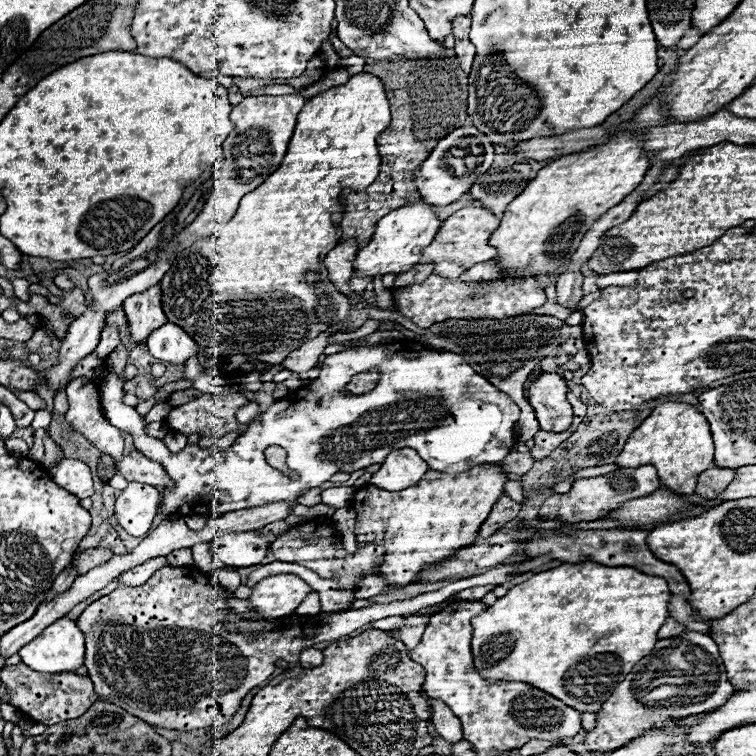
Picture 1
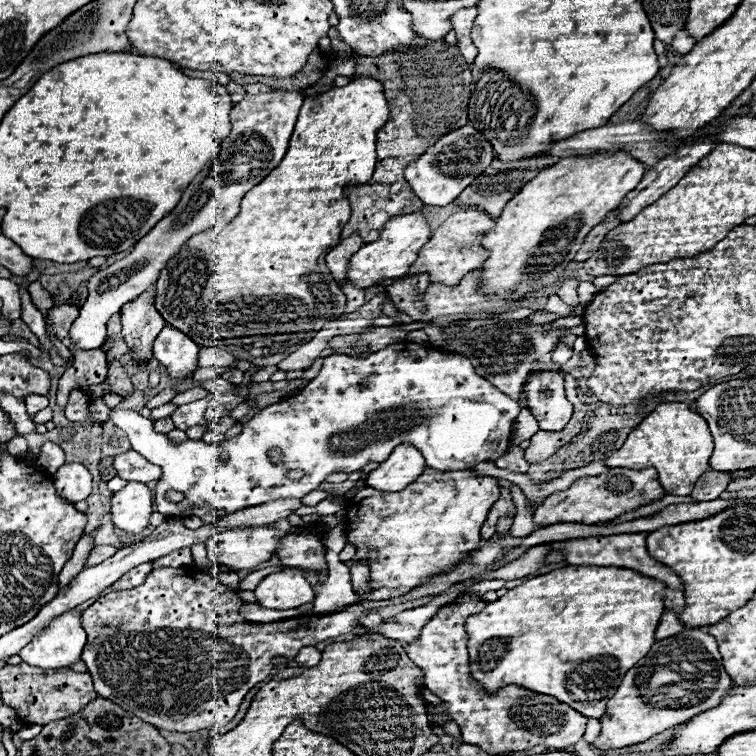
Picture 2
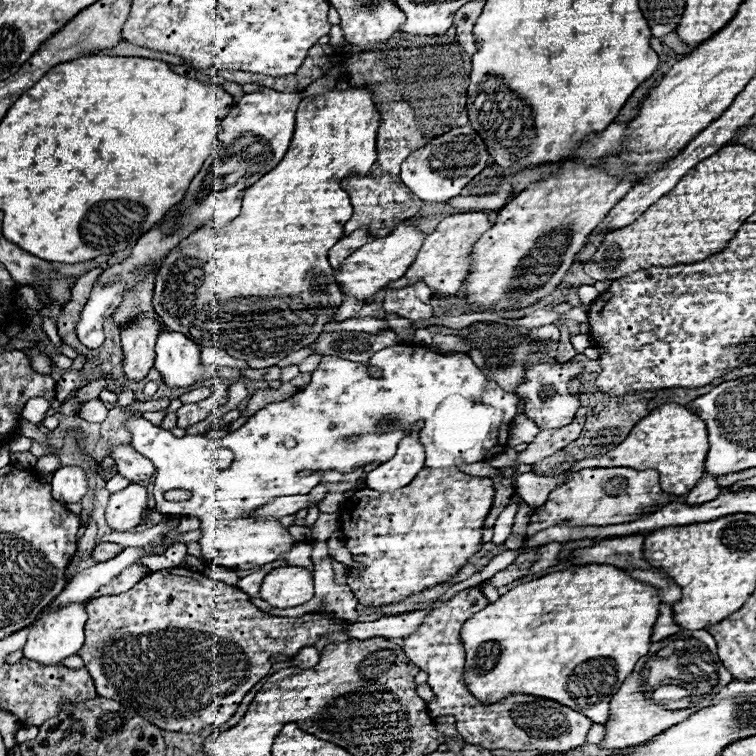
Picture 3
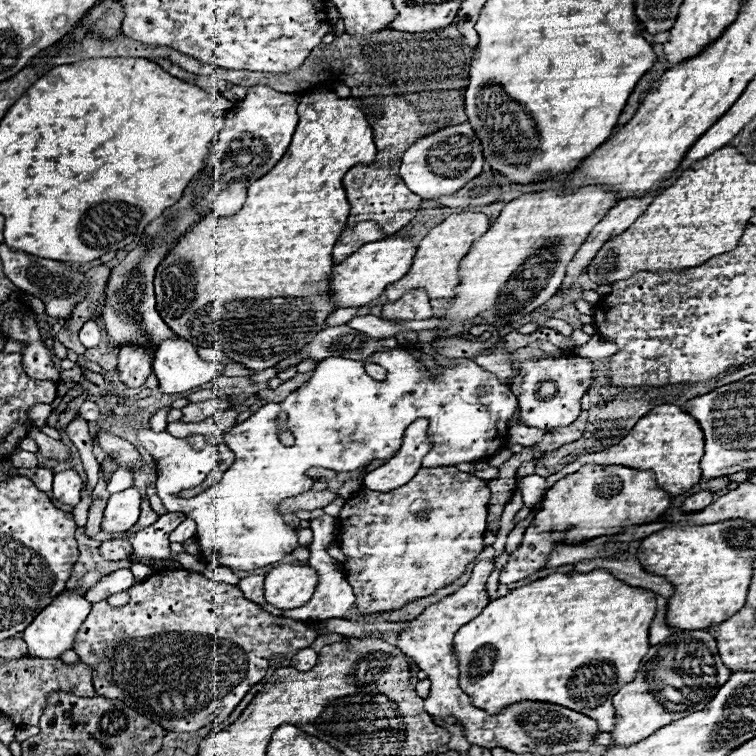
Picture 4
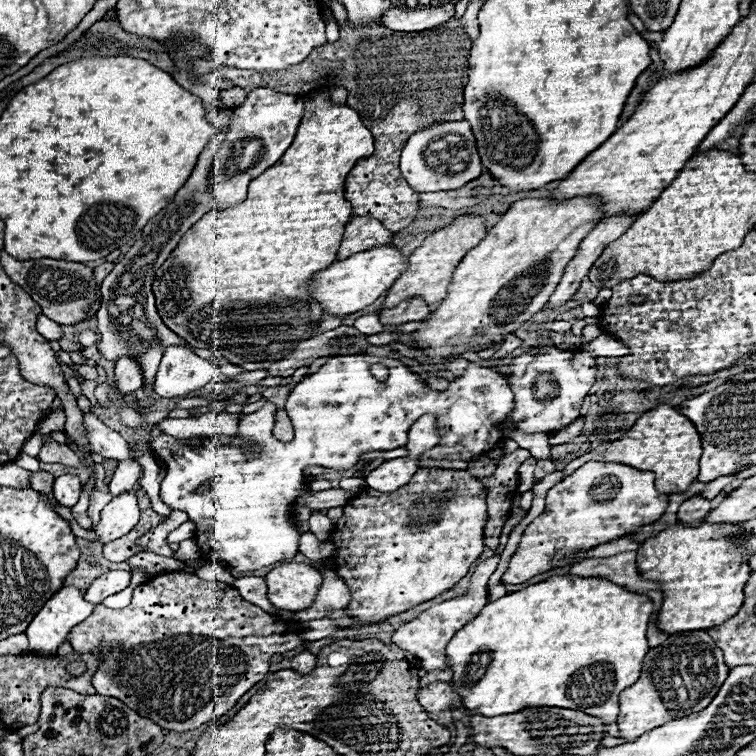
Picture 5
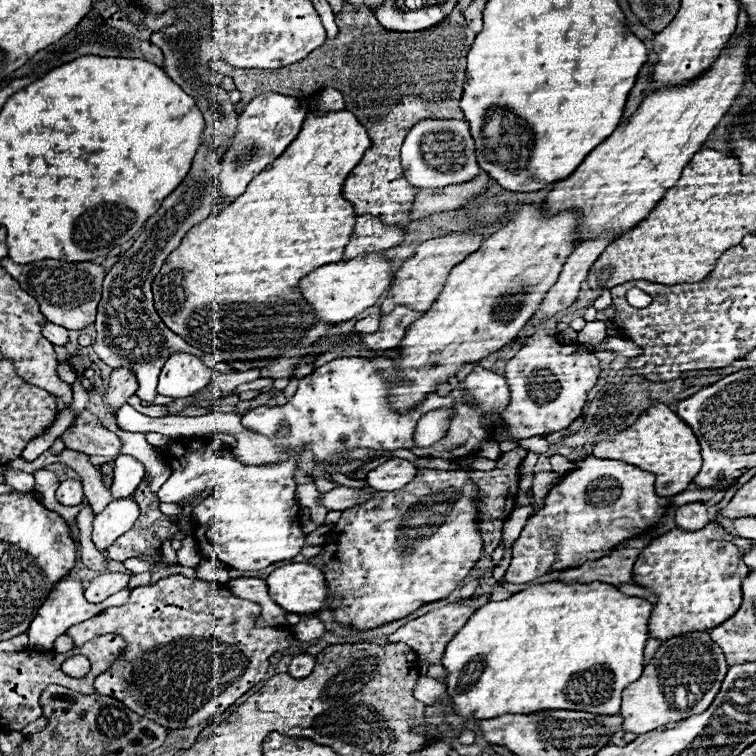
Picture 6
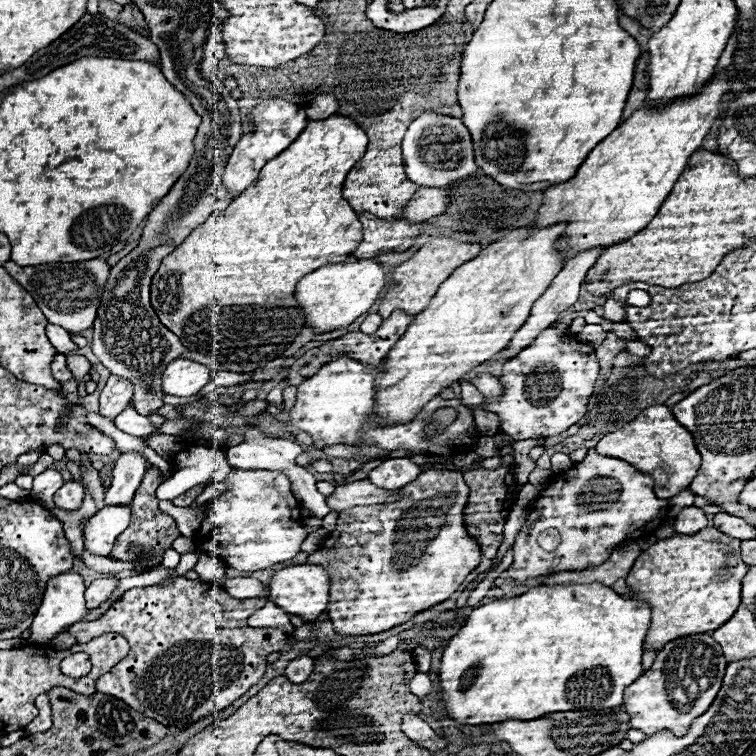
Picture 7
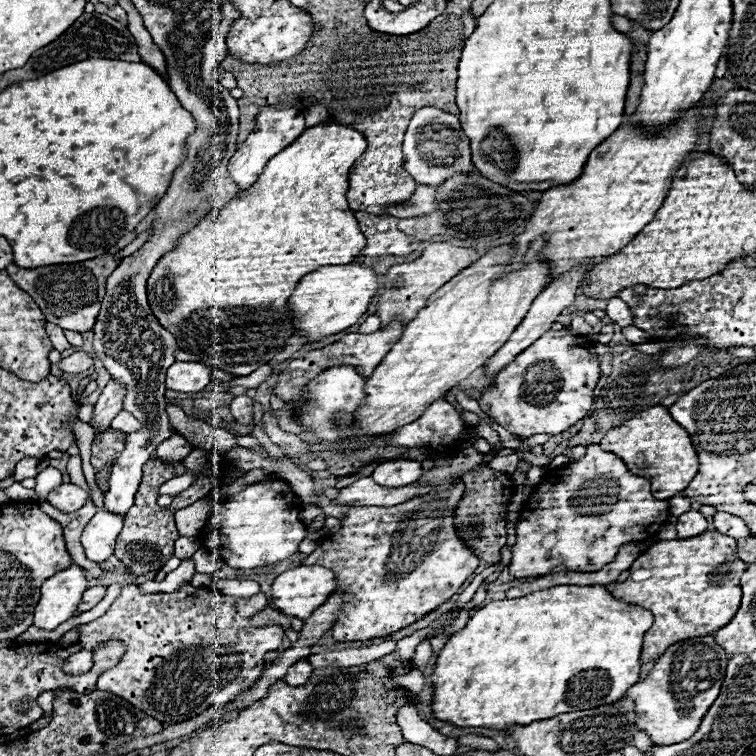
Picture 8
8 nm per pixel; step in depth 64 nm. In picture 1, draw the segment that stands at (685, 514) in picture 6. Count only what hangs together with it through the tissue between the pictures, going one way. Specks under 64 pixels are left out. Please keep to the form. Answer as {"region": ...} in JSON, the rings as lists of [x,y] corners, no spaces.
{"region":[[[712,466],[710,470],[700,474],[696,494],[702,498],[716,498],[716,494],[720,494],[720,490],[724,490],[724,486],[728,486],[728,482],[732,482],[734,472],[736,472],[734,468]]]}

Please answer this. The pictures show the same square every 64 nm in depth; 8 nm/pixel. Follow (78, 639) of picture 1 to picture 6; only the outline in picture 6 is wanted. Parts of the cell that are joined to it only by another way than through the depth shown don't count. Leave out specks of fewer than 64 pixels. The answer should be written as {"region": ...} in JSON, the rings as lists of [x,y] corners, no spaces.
{"region":[[[70,576],[62,578],[62,580],[52,588],[52,592],[48,594],[44,606],[38,610],[38,614],[34,616],[34,620],[32,620],[32,624],[30,624],[28,632],[26,632],[28,638],[30,638],[30,648],[40,650],[40,652],[52,650],[56,638],[62,636],[62,634],[66,634],[66,630],[68,630],[70,626],[74,626],[74,624],[78,624],[78,622],[84,622],[84,620],[92,618],[92,616],[98,614],[100,610],[126,604],[130,592],[130,588],[124,588],[120,592],[108,597],[100,604],[90,604],[90,602],[84,600],[84,588],[80,586],[78,580],[74,580],[74,578],[70,578]]]}

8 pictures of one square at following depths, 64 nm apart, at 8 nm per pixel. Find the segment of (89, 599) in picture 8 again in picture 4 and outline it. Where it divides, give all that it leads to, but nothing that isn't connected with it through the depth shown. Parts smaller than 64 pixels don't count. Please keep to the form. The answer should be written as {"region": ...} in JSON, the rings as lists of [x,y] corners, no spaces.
{"region":[[[124,568],[124,570],[116,570],[112,574],[108,574],[108,578],[104,578],[104,582],[98,582],[96,588],[92,588],[84,598],[88,602],[96,602],[96,600],[104,600],[112,594],[118,594],[118,592],[126,592],[132,584],[136,584],[134,580],[134,574],[130,568]]]}

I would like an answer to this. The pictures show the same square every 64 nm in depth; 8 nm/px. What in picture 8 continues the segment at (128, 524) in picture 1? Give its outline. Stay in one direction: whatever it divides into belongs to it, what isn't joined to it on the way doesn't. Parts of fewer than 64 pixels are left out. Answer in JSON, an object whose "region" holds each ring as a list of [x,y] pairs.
{"region":[[[98,510],[96,516],[86,524],[82,532],[82,546],[86,556],[92,562],[104,562],[114,554],[114,542],[116,536],[124,528],[124,516],[108,512],[108,510]]]}

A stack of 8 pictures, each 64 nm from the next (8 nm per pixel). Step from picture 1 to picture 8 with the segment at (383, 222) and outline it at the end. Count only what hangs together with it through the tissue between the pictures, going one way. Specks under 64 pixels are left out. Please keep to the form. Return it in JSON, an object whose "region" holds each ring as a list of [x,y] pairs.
{"region":[[[360,262],[342,266],[322,266],[312,274],[306,274],[290,296],[290,310],[296,318],[296,330],[304,334],[306,342],[326,338],[354,326],[368,310],[370,300],[378,290],[378,274]]]}

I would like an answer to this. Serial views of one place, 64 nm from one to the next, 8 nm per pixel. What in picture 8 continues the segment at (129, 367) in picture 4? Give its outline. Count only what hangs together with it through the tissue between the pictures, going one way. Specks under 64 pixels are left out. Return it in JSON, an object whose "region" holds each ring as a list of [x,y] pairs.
{"region":[[[110,380],[106,384],[106,388],[102,390],[96,406],[94,406],[94,430],[96,434],[104,434],[106,428],[110,426],[112,418],[122,410],[122,402],[124,402],[124,396],[126,396],[126,386],[116,382],[116,380]]]}

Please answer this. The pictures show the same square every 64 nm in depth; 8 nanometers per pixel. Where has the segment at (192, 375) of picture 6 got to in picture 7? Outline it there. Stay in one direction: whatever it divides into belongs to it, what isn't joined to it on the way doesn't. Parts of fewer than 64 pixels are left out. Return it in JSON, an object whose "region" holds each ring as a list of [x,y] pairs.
{"region":[[[188,358],[172,360],[162,372],[162,392],[188,398],[210,382],[210,368]]]}

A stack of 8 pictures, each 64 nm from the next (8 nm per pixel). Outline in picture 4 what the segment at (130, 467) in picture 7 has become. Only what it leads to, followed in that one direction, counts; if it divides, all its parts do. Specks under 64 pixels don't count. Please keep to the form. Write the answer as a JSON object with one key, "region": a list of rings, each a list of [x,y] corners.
{"region":[[[118,468],[118,470],[112,474],[110,482],[108,482],[108,492],[114,494],[114,492],[120,492],[120,490],[126,490],[126,488],[132,486],[132,484],[134,484],[132,472],[128,472],[126,468]]]}

